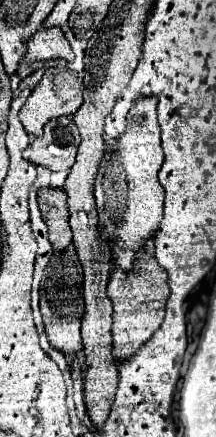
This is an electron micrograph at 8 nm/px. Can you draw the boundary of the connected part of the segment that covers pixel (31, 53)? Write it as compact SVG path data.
M50 27L50 29L40 29L36 31L30 41L28 41L28 51L22 57L16 75L20 79L28 77L30 73L38 71L44 67L46 61L52 59L64 59L64 61L74 61L74 53L70 43L64 37L64 31L60 27Z

